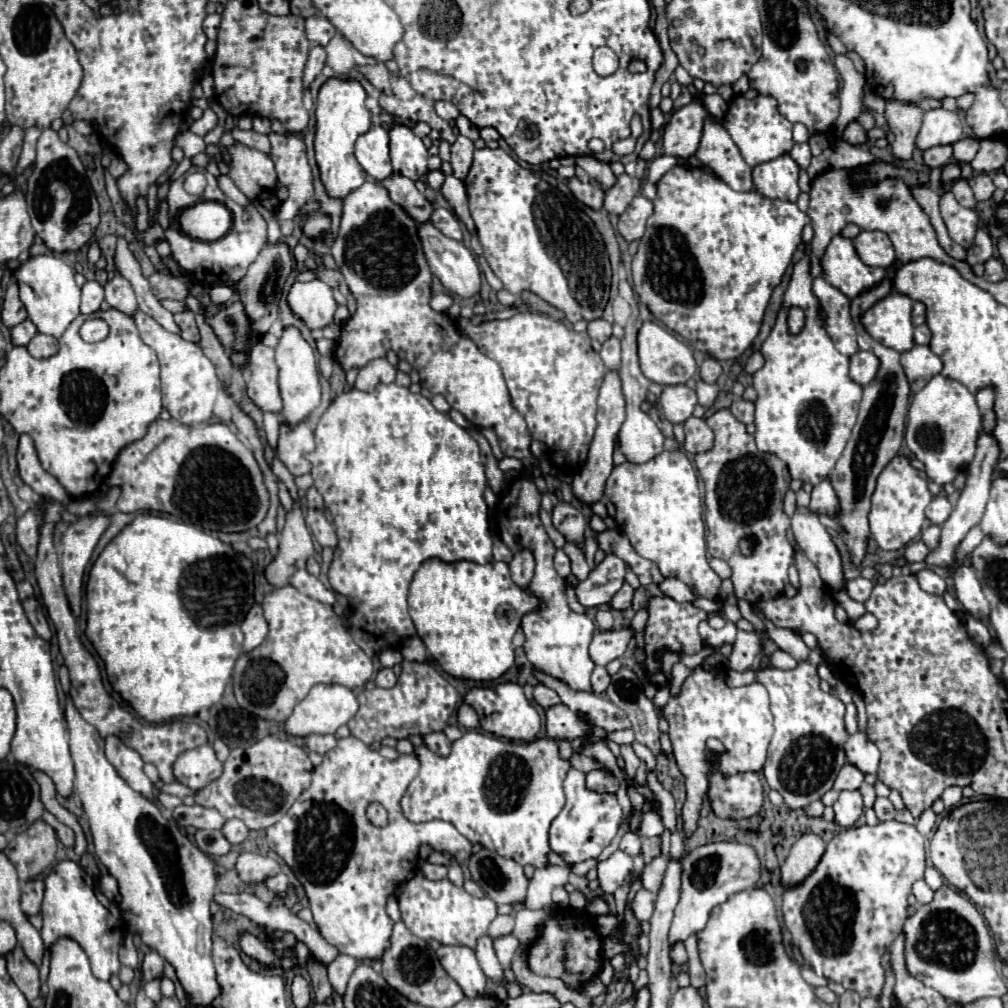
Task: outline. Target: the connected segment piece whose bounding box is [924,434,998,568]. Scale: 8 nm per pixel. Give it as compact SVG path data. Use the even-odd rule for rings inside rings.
M990 434L980 436L976 456L974 456L972 464L968 466L968 480L966 480L966 486L964 486L964 490L960 494L960 500L954 506L950 518L942 524L942 536L940 536L938 546L924 560L928 568L952 564L954 562L954 552L956 552L958 544L964 540L964 536L968 534L970 528L974 528L974 526L980 524L982 514L984 514L984 508L986 508L986 502L988 502L988 492L990 492L990 484L992 484L992 474L994 474L996 462L998 462L998 444L996 444L996 440Z

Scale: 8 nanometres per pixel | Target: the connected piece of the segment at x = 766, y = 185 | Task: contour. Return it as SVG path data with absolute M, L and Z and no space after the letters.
M784 154L770 162L758 164L752 172L752 178L756 190L762 196L796 202L800 194L798 172L800 166L794 162L794 158L790 154Z

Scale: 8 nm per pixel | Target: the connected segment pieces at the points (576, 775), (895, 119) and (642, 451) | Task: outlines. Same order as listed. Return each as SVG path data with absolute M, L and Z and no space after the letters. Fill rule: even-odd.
M574 768L568 770L568 776L564 780L566 804L550 826L550 848L552 852L560 854L568 864L596 858L604 850L604 846L608 846L612 838L618 834L618 824L622 818L622 810L616 802L616 796L612 794L602 796L586 790L584 776L586 774L580 770Z
M886 102L886 120L894 134L892 154L898 160L910 160L916 148L916 136L922 124L922 110L916 104Z
M638 406L626 408L626 422L618 434L618 446L628 462L644 464L664 450L664 434Z

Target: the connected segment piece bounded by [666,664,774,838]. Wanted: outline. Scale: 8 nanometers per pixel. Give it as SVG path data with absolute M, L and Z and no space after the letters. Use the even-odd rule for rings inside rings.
M702 664L692 670L684 680L680 694L672 696L666 704L666 720L670 724L668 736L674 746L674 758L680 772L686 778L686 800L682 806L684 836L690 838L700 820L702 804L708 800L712 766L724 776L740 772L760 772L766 762L768 742L772 738L772 712L768 692L762 684L754 682L742 688L730 688L726 684L726 672L722 668L706 670ZM708 738L718 738L724 744L724 752L714 752L706 746Z

